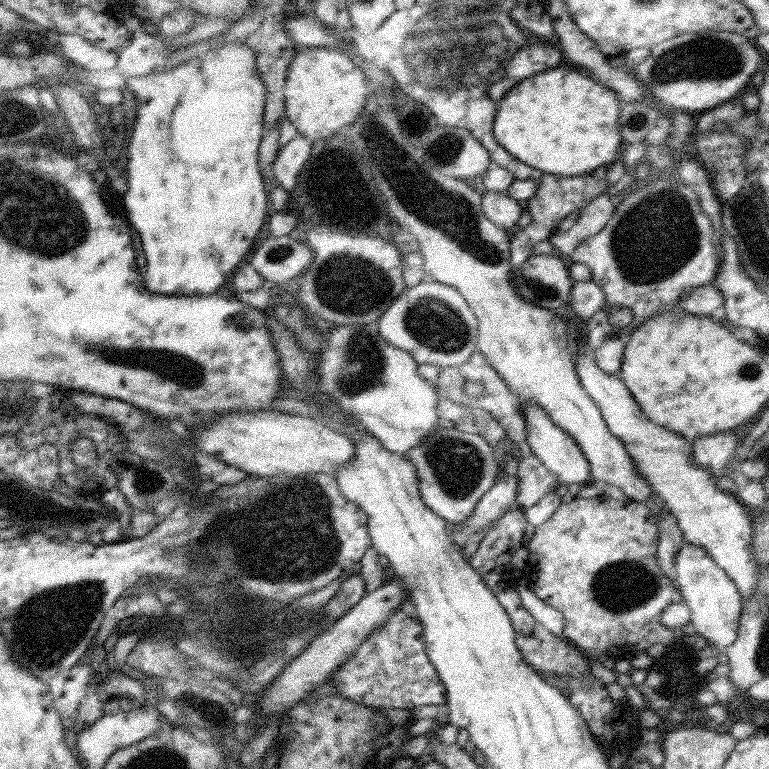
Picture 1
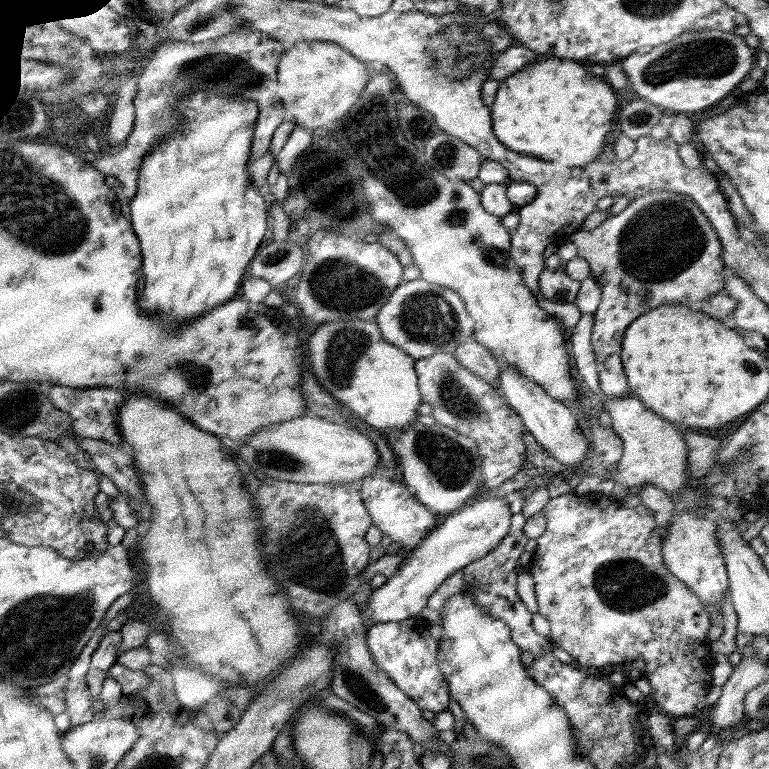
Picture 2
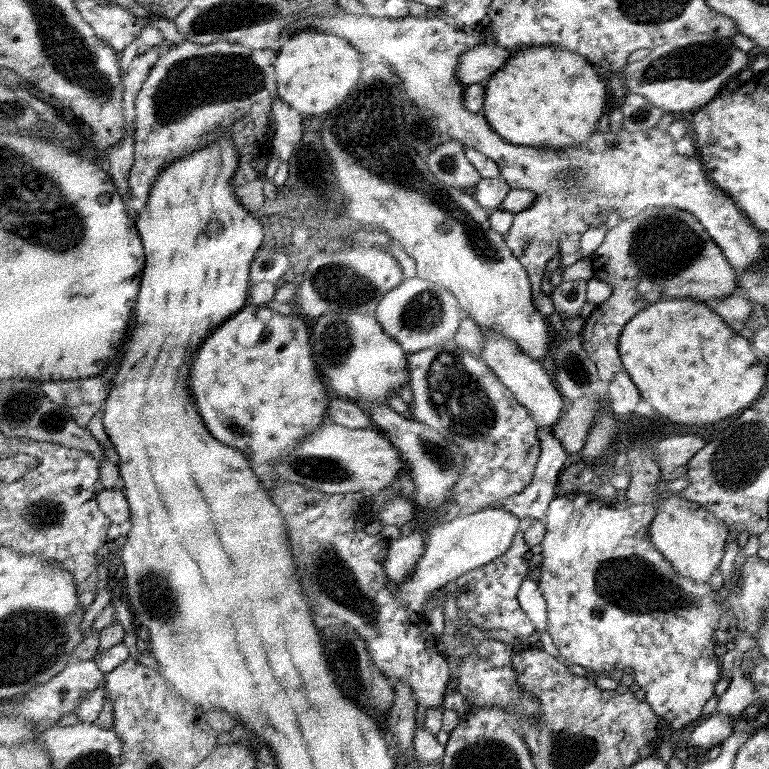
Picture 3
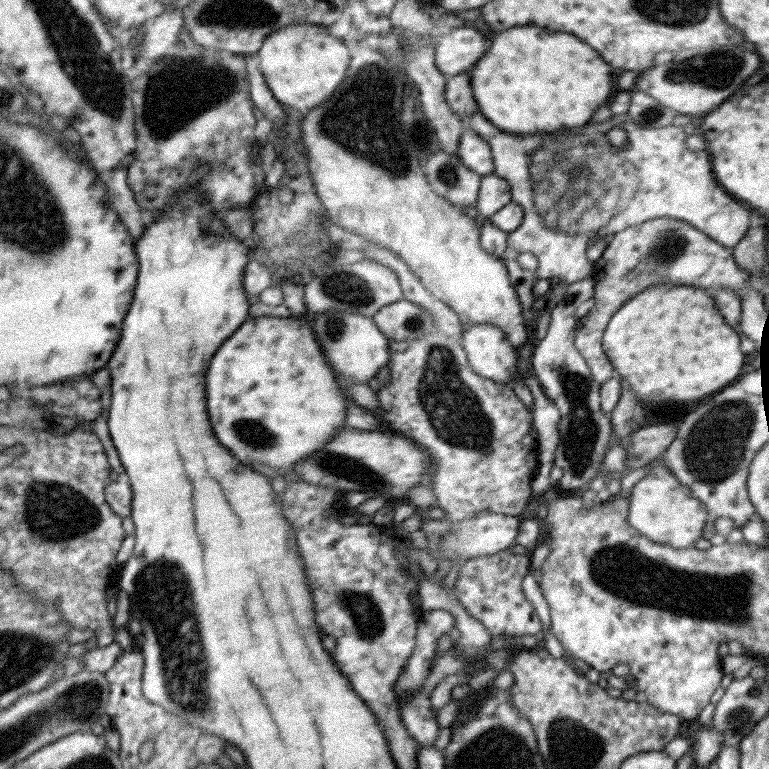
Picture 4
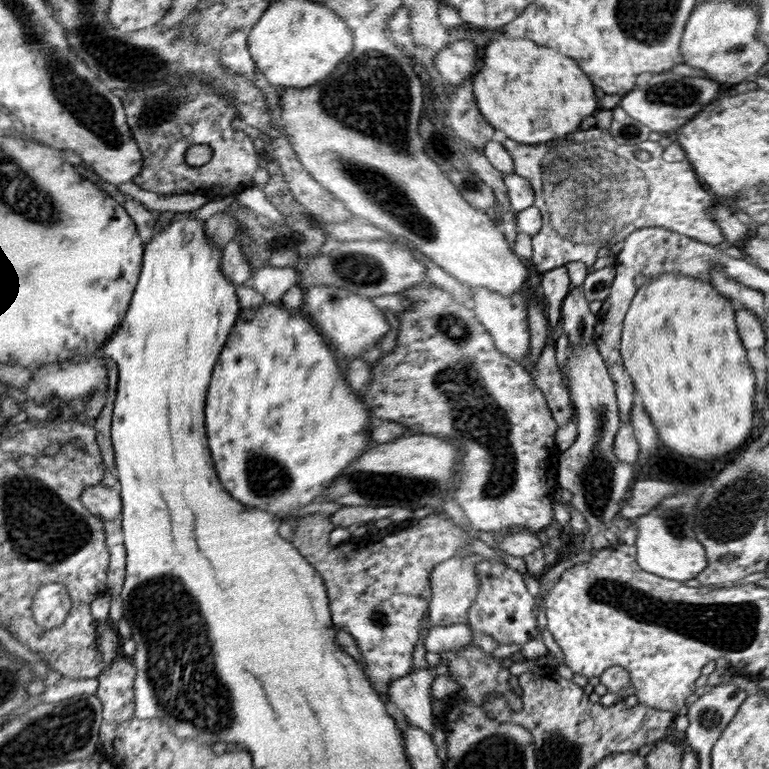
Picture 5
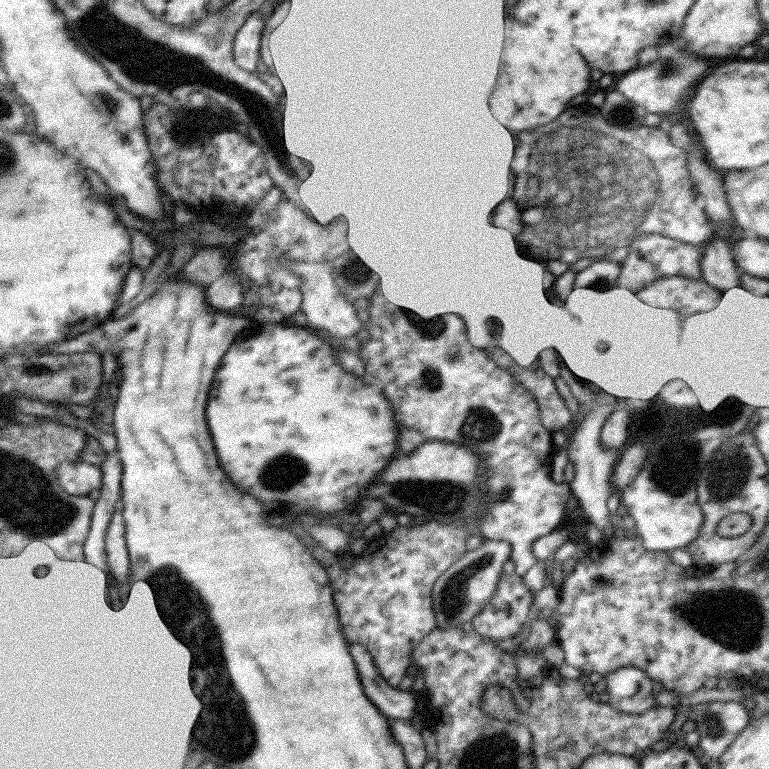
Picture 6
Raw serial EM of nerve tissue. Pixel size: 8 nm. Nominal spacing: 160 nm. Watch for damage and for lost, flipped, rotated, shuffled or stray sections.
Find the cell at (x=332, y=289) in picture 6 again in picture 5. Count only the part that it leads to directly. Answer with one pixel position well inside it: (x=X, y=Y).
(x=355, y=325)

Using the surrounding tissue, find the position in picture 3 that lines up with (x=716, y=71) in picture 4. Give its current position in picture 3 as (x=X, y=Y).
(x=694, y=66)

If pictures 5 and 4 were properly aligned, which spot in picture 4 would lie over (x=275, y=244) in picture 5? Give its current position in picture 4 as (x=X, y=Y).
(x=284, y=266)

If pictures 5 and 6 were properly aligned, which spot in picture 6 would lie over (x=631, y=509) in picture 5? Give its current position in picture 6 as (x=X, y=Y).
(x=631, y=479)

